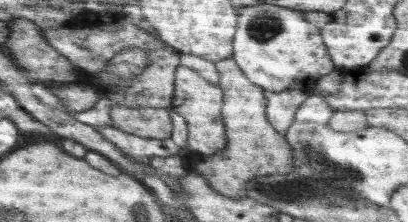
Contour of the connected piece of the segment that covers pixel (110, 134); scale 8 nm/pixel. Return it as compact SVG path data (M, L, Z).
M96 126L96 130L117 149L124 151L135 163L150 165L152 156L173 156L179 154L179 146L171 139L142 138L128 131L124 132L112 126Z

